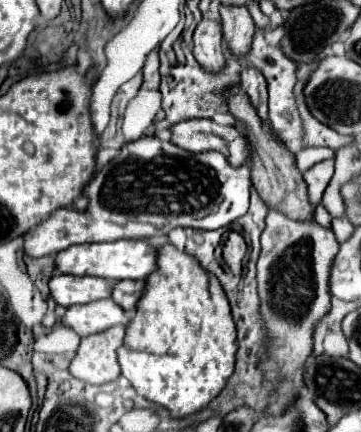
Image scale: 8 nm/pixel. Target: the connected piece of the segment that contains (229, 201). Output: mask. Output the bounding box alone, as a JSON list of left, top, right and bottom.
[23,137,251,257]

